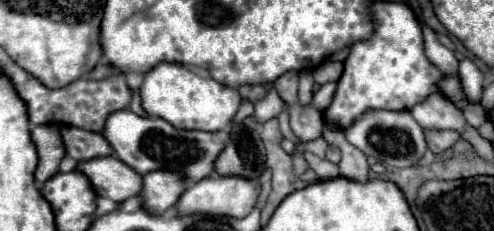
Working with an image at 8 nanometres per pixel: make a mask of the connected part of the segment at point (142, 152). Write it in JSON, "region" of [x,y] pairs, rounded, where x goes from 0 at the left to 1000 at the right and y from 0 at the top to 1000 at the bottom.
{"region":[[[265,476],[229,485],[217,511],[209,589],[233,649],[233,675],[265,719],[281,753],[298,753],[310,736],[358,745],[370,762],[374,797],[403,788],[435,753],[435,684],[460,632],[464,571],[403,571],[403,563],[358,563],[338,519],[318,502],[277,502]]]}

